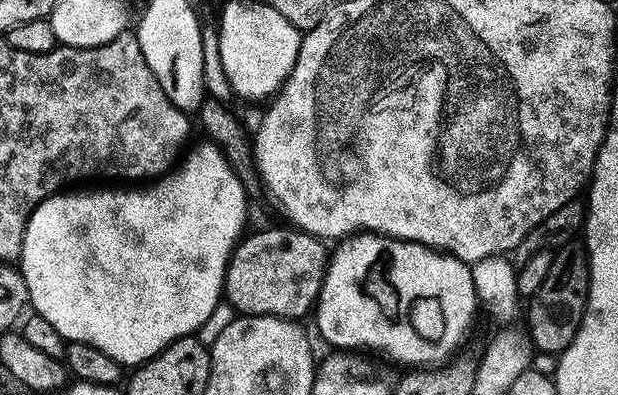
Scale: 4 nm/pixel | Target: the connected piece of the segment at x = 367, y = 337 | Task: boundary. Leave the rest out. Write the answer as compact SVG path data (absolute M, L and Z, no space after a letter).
M356 232L354 236L346 237L334 245L313 316L319 319L319 332L332 344L330 346L332 349L372 348L373 351L380 352L381 355L388 356L399 364L408 364L408 369L434 370L448 363L458 353L455 351L462 346L463 339L471 332L471 323L475 320L475 308L477 310L477 297L473 286L471 265L464 260L459 260L447 252L440 252L438 248L430 248L408 240L398 240L396 236L380 236L377 232Z

